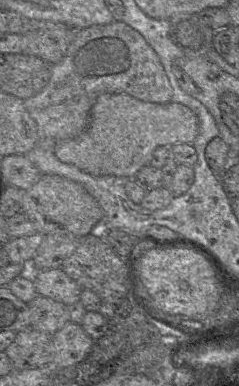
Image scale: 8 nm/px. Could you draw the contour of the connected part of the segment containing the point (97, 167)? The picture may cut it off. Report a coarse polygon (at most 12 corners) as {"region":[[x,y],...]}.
{"region":[[97,97],[54,154],[93,176],[134,178],[157,147],[192,144],[194,112]]}

